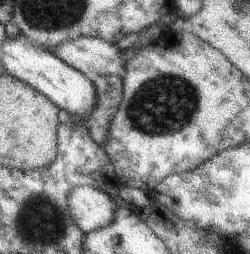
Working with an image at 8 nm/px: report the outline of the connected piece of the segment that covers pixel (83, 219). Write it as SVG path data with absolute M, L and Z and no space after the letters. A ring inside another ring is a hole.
M90 185L70 189L67 204L73 222L85 235L113 222L118 209L112 195Z

